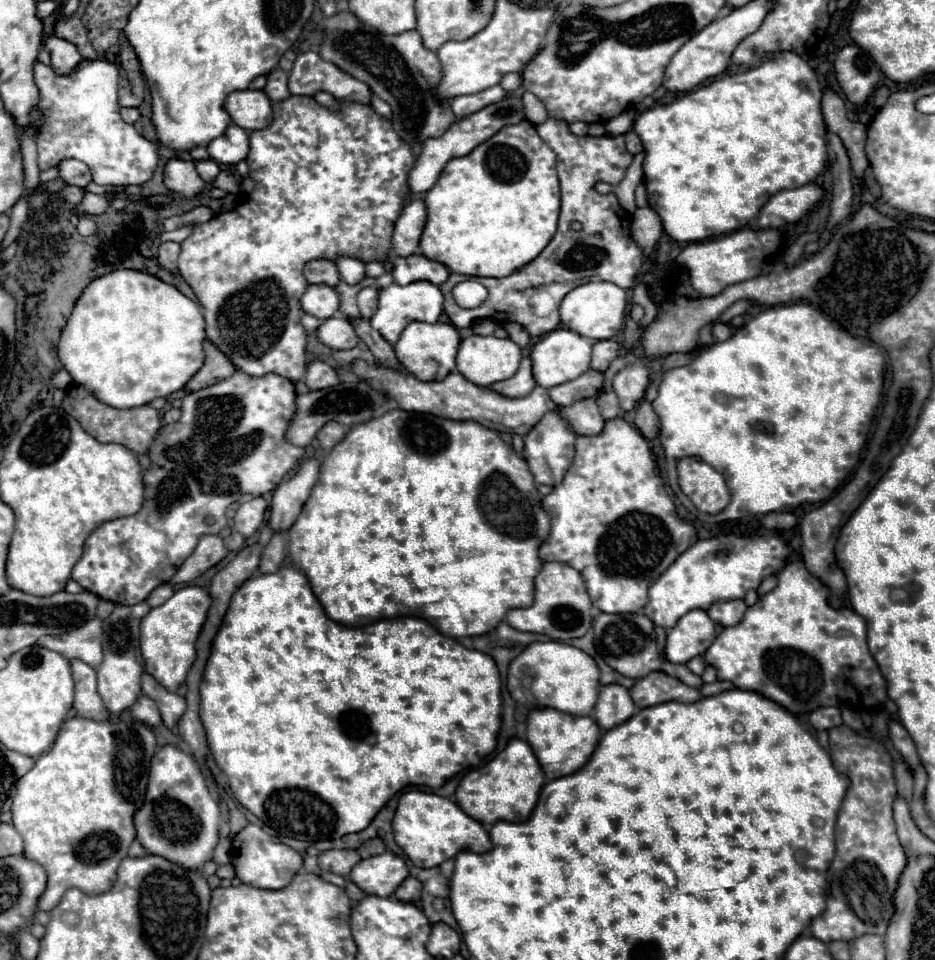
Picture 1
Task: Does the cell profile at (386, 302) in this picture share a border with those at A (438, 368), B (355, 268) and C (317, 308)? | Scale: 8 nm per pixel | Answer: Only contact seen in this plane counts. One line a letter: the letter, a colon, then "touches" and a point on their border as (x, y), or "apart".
A: touches (412, 321)
B: apart
C: apart

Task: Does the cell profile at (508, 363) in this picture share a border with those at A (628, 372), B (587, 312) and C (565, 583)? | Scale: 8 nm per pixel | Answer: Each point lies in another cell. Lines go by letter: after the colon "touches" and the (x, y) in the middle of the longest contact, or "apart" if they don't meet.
A: apart
B: apart
C: apart

